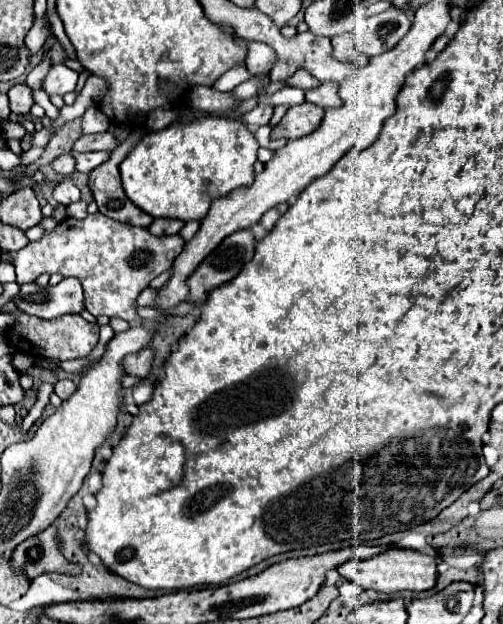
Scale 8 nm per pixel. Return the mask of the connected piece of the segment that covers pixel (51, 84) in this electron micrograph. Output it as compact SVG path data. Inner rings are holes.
M53 65L45 77L45 83L43 83L43 89L49 93L49 95L65 95L65 93L71 93L77 85L77 77L79 73L65 67L65 65Z

